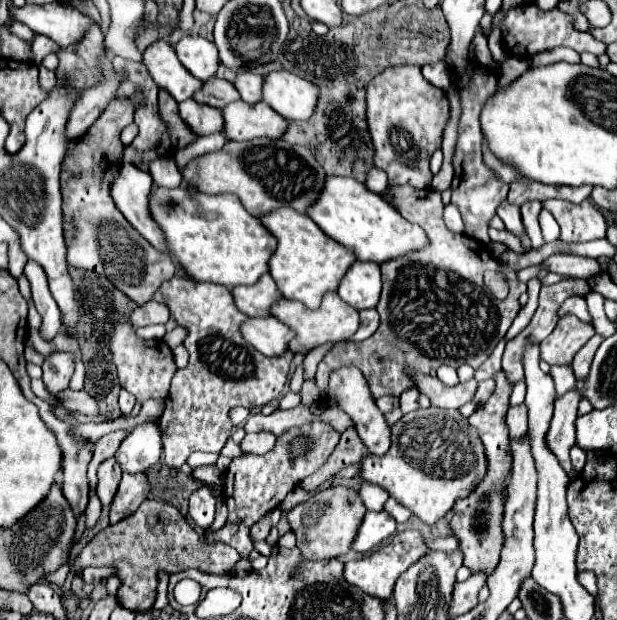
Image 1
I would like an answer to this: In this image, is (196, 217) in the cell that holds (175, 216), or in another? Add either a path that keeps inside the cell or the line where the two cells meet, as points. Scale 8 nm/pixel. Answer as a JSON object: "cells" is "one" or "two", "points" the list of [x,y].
{"cells":"one","points":[[187,220]]}

